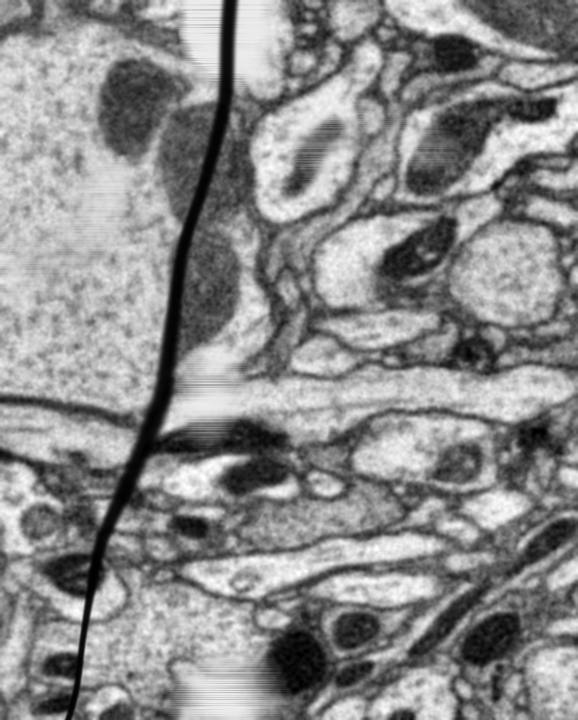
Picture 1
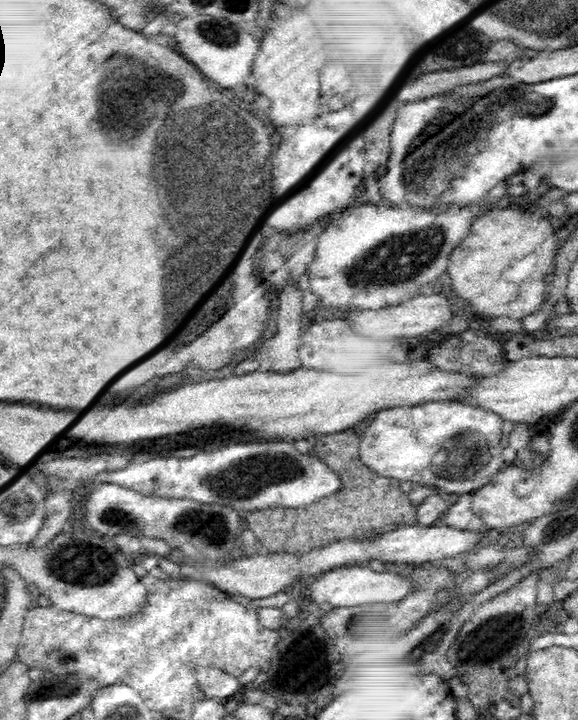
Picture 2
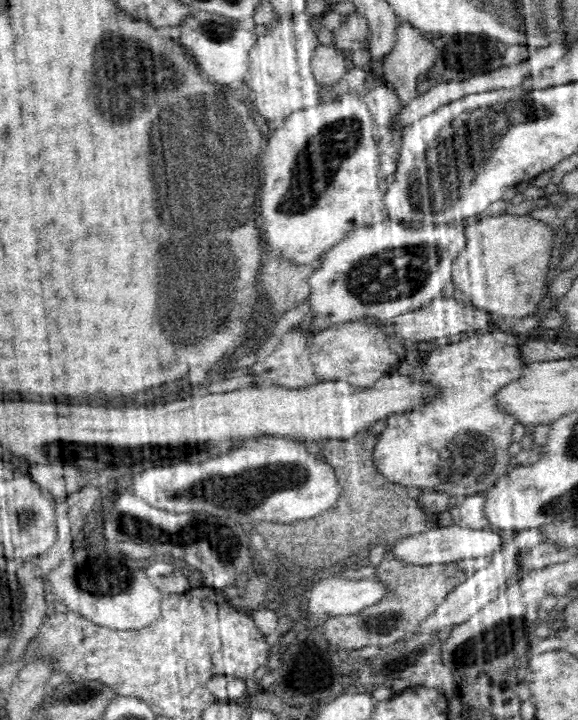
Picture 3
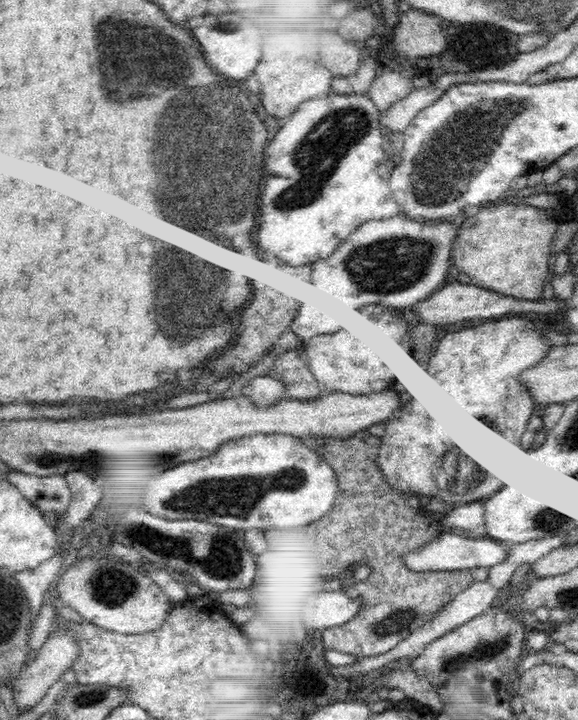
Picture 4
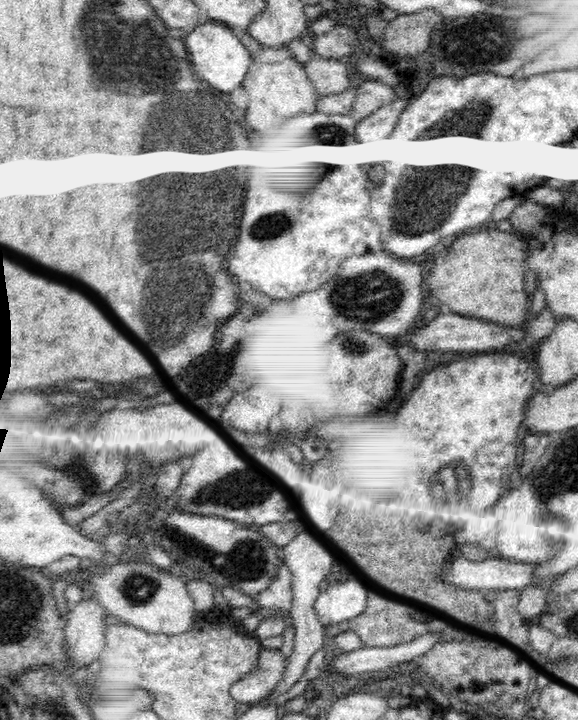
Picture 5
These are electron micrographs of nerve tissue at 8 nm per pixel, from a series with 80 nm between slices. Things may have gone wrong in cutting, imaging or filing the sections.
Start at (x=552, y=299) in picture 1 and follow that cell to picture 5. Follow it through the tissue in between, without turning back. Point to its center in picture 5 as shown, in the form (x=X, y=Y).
(x=480, y=275)

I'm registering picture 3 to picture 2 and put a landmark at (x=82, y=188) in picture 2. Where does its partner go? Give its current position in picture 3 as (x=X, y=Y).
(x=76, y=181)

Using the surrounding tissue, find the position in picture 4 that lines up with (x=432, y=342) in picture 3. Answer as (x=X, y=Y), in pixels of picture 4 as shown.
(x=439, y=330)

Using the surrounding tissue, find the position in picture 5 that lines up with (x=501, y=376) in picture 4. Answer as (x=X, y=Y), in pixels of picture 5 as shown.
(x=479, y=412)

